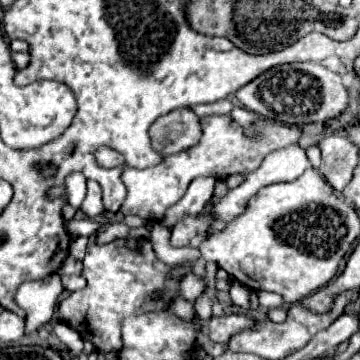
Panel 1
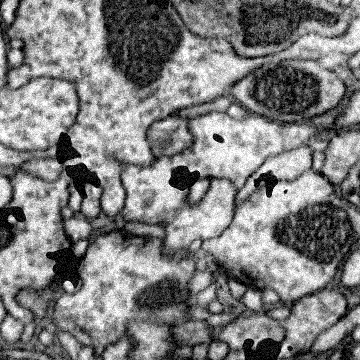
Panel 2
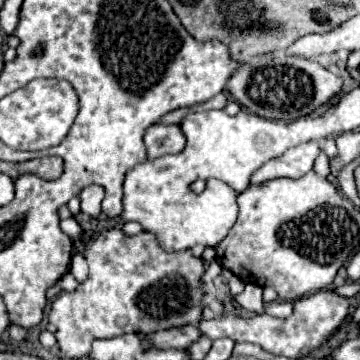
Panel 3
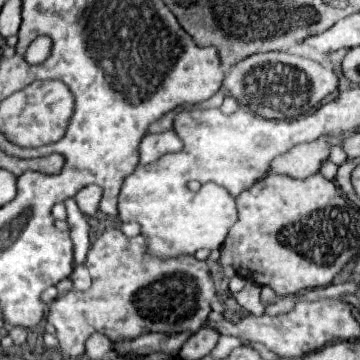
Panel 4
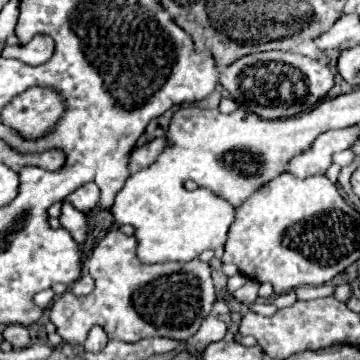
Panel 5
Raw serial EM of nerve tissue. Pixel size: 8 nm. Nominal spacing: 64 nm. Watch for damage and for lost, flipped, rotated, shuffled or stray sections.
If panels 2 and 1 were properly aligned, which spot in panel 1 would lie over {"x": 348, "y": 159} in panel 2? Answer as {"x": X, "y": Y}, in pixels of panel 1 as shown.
{"x": 348, "y": 159}

